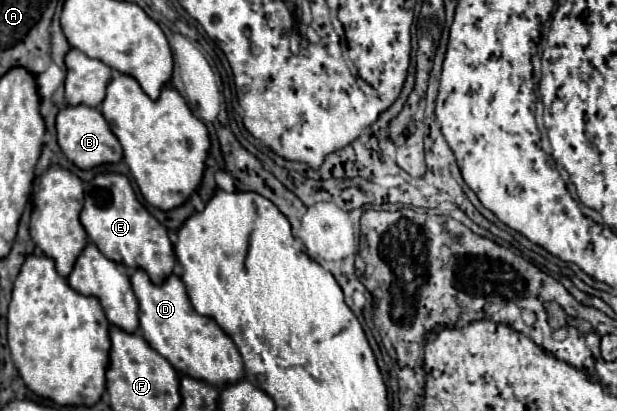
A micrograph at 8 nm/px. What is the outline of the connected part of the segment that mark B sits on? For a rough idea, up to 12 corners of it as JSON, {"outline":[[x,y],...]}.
{"outline":[[66,106],[58,144],[80,170],[122,160],[102,112]]}

